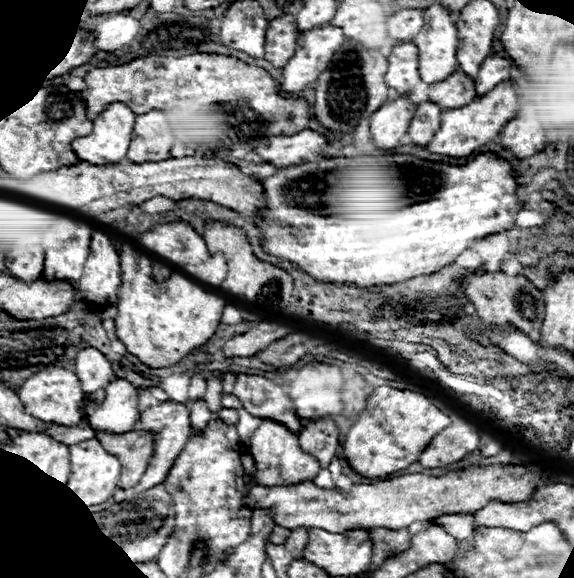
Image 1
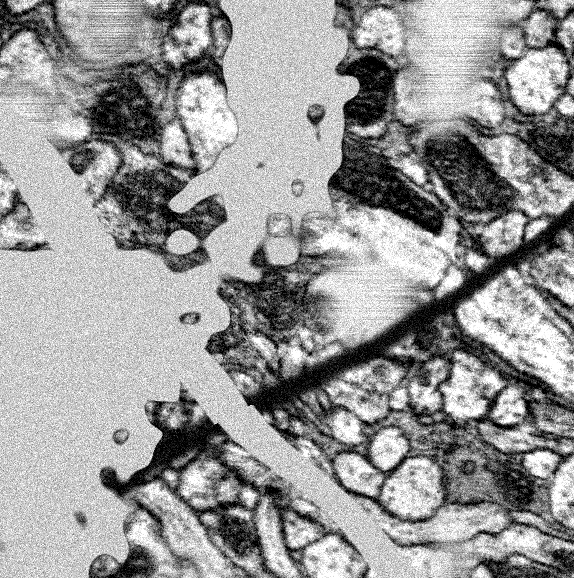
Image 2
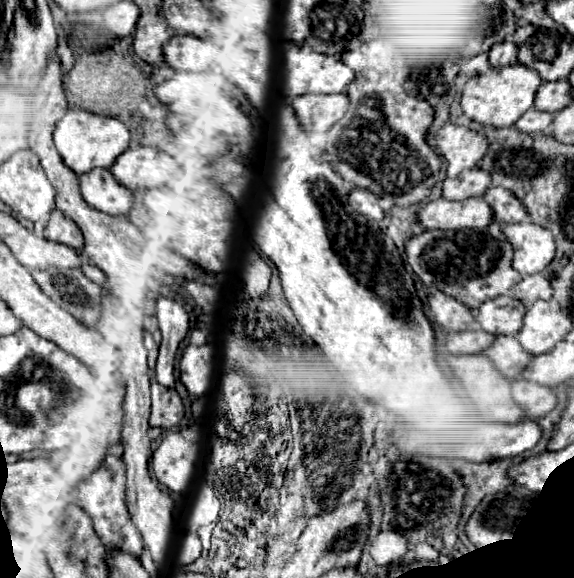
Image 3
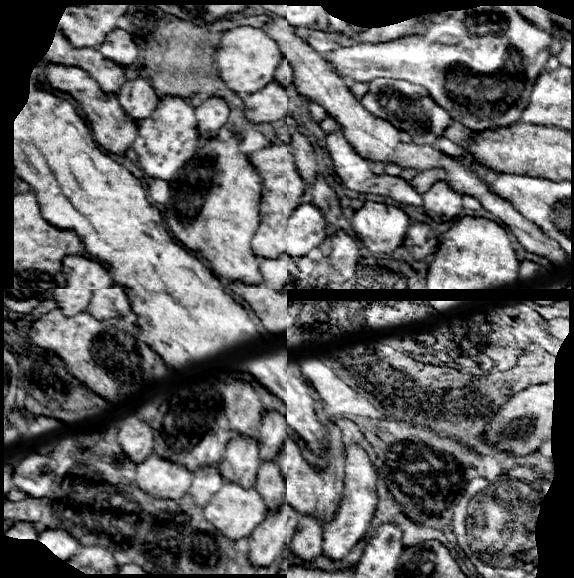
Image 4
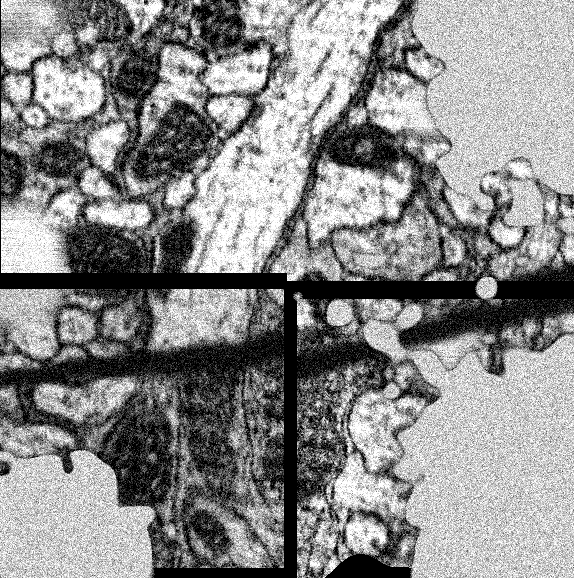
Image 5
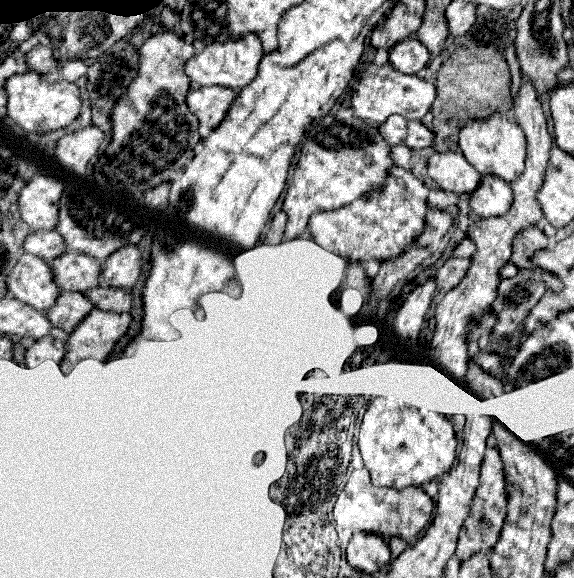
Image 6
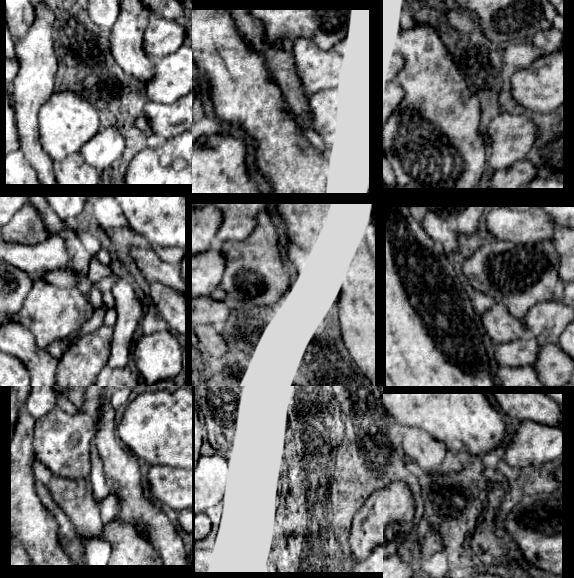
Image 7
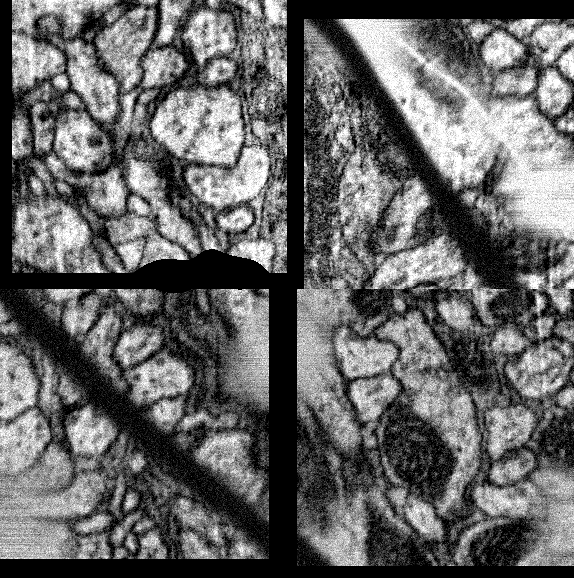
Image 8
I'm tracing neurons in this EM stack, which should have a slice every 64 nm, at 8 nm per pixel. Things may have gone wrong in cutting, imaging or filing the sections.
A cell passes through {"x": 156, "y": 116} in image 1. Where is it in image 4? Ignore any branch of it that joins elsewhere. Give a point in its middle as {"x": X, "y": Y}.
{"x": 111, "y": 299}

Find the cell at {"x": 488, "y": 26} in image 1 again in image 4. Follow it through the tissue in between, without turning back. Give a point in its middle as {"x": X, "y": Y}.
{"x": 280, "y": 528}

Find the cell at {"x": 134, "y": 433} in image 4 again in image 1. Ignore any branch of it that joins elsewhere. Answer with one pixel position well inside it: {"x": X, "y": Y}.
{"x": 323, "y": 7}

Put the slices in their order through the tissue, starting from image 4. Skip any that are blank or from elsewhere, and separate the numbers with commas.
4, 5, 6, 3, 2, 7, 8, 1

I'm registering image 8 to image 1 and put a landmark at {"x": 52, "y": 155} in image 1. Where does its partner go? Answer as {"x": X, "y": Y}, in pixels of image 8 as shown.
{"x": 327, "y": 311}

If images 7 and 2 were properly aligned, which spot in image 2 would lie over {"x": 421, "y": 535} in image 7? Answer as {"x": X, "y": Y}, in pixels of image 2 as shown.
{"x": 86, "y": 127}

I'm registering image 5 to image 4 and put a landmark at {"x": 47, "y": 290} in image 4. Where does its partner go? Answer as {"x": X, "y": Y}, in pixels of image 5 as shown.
{"x": 221, "y": 53}

